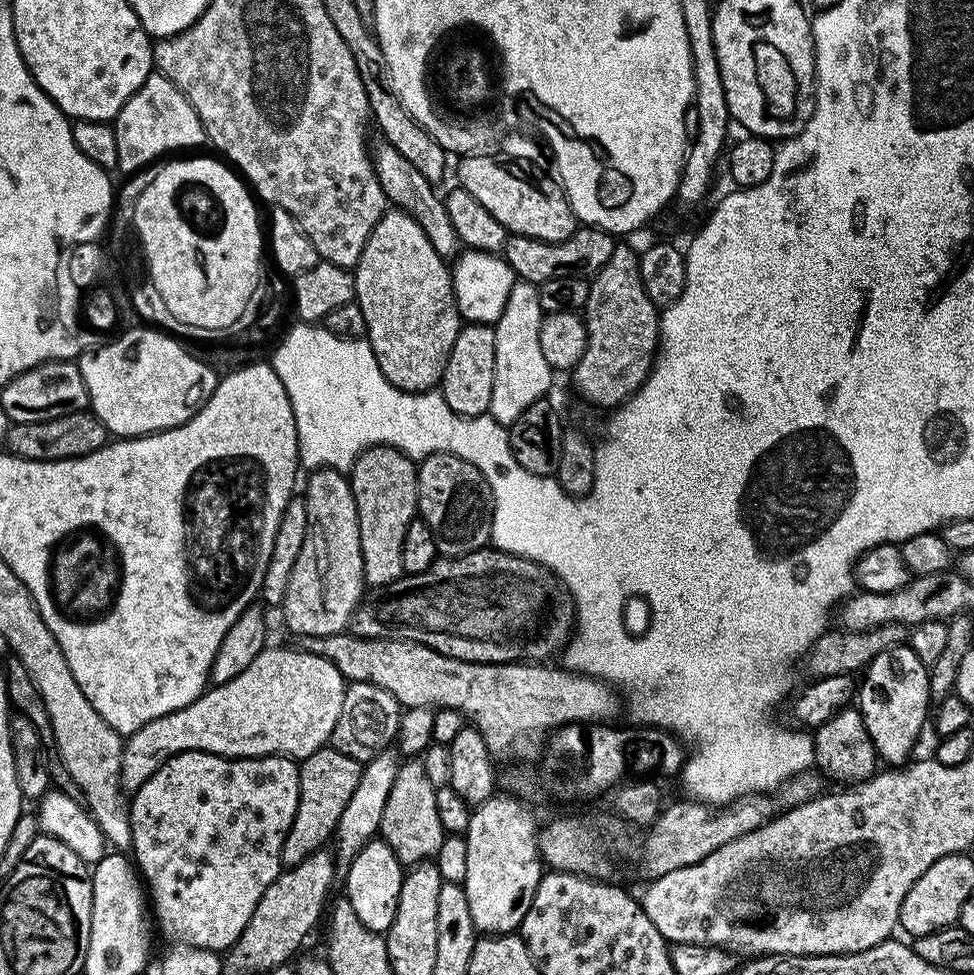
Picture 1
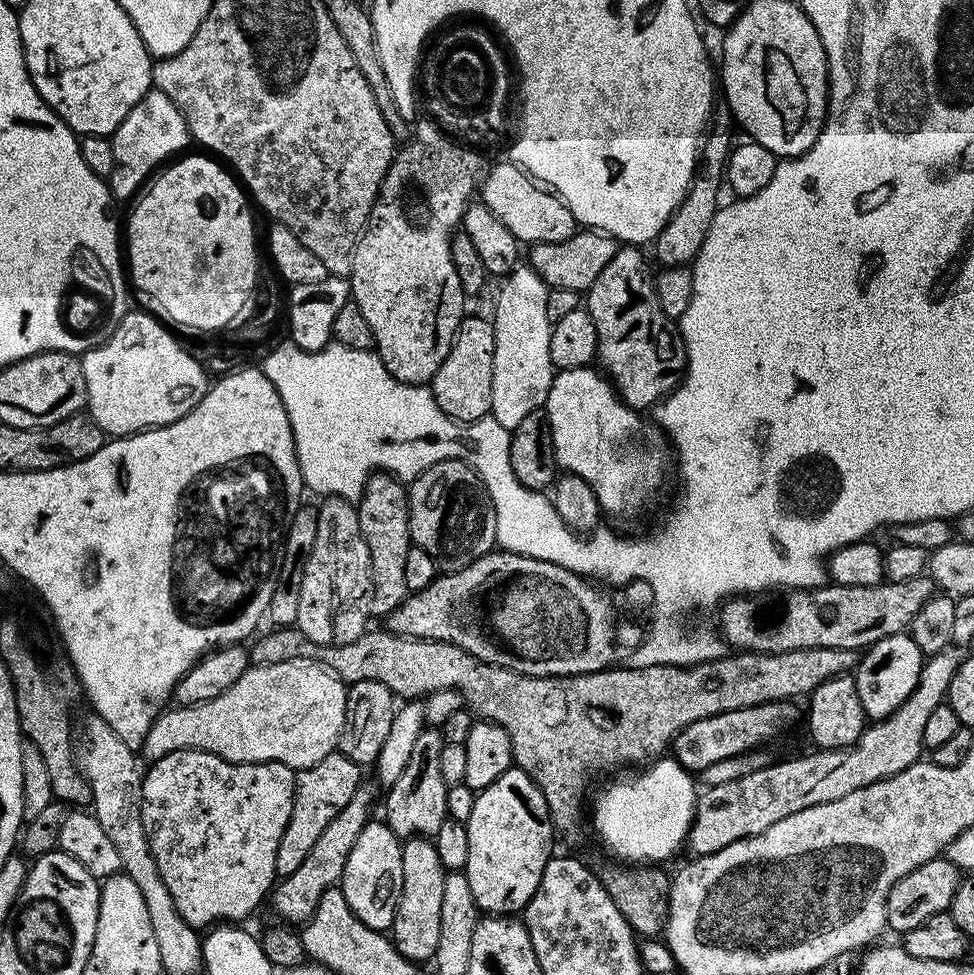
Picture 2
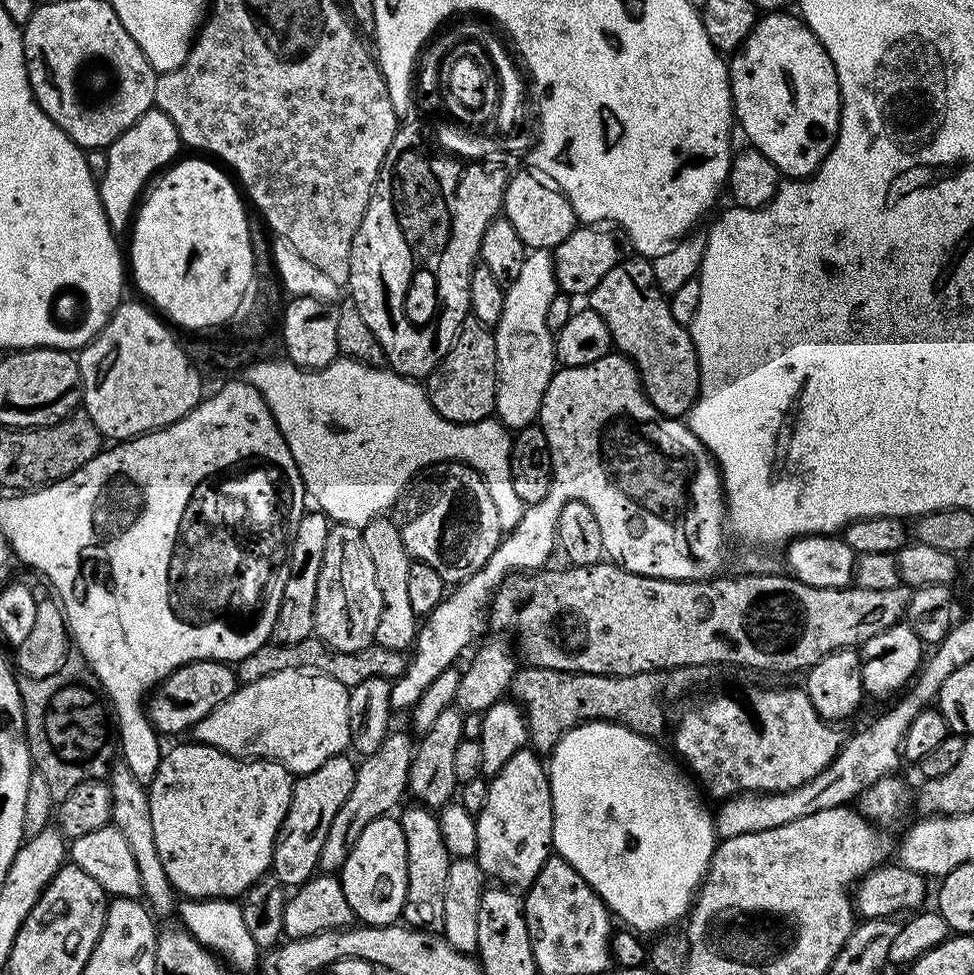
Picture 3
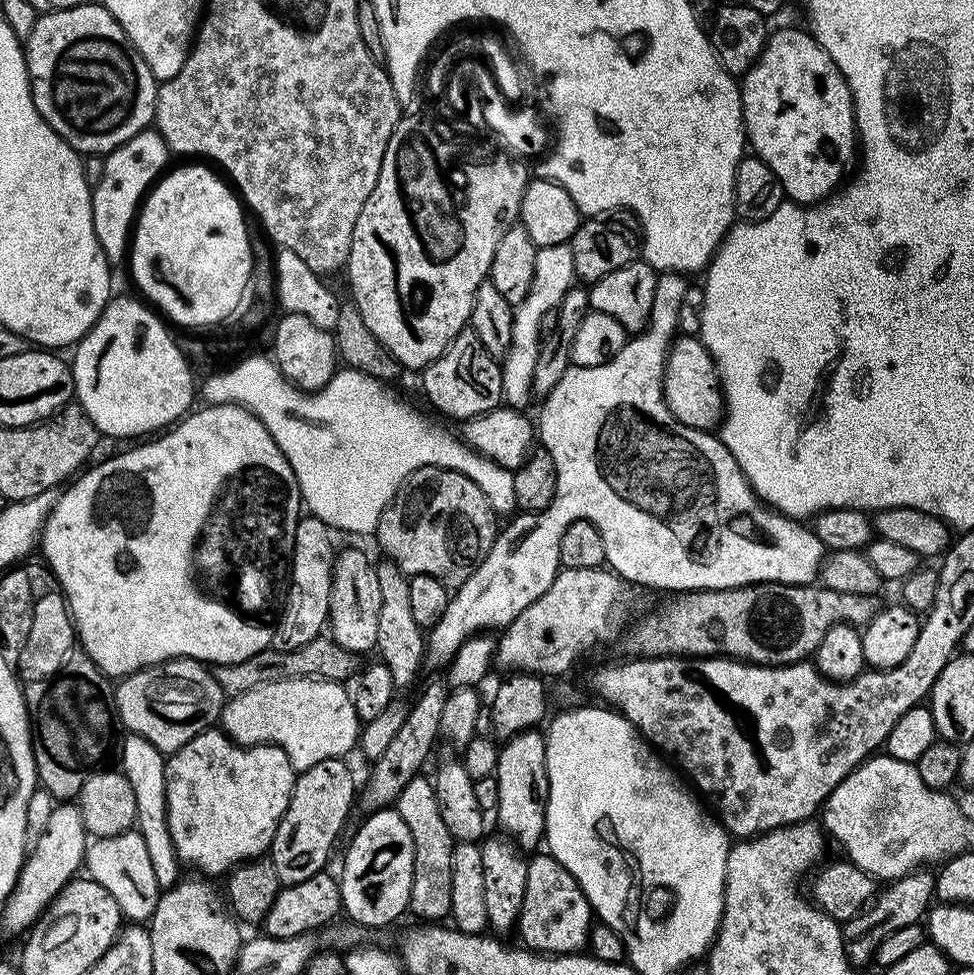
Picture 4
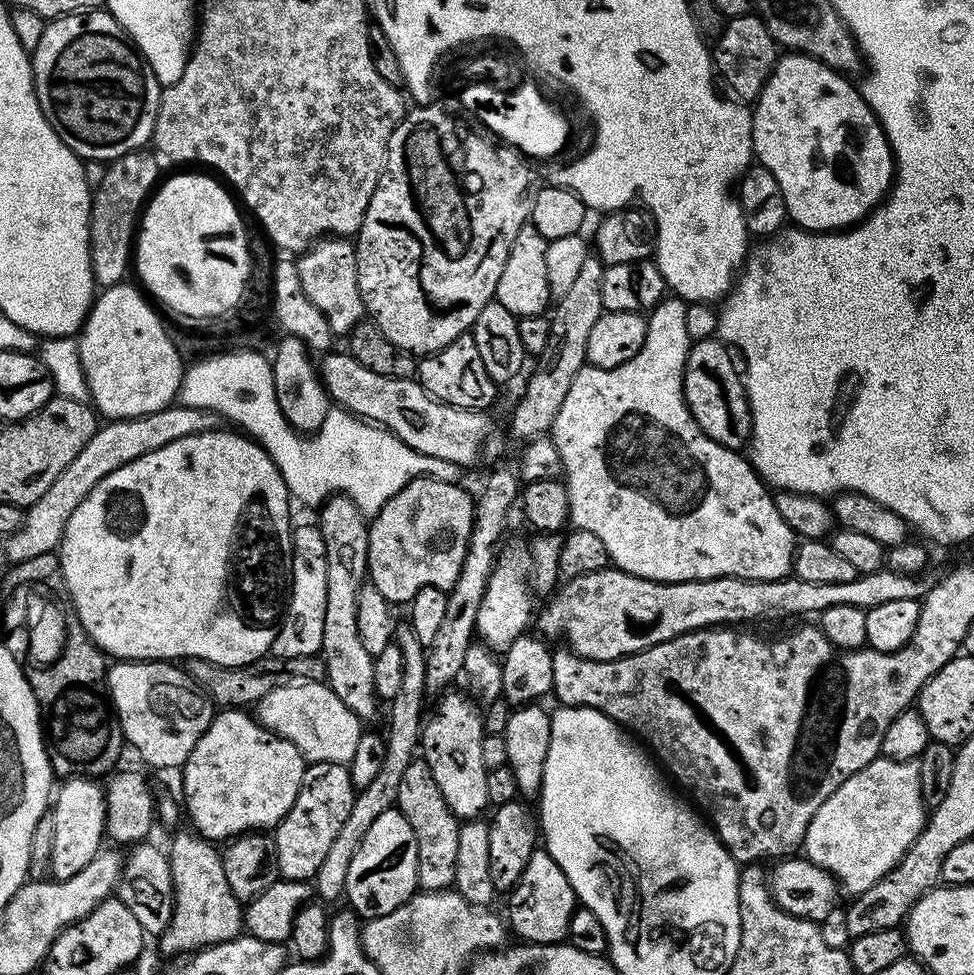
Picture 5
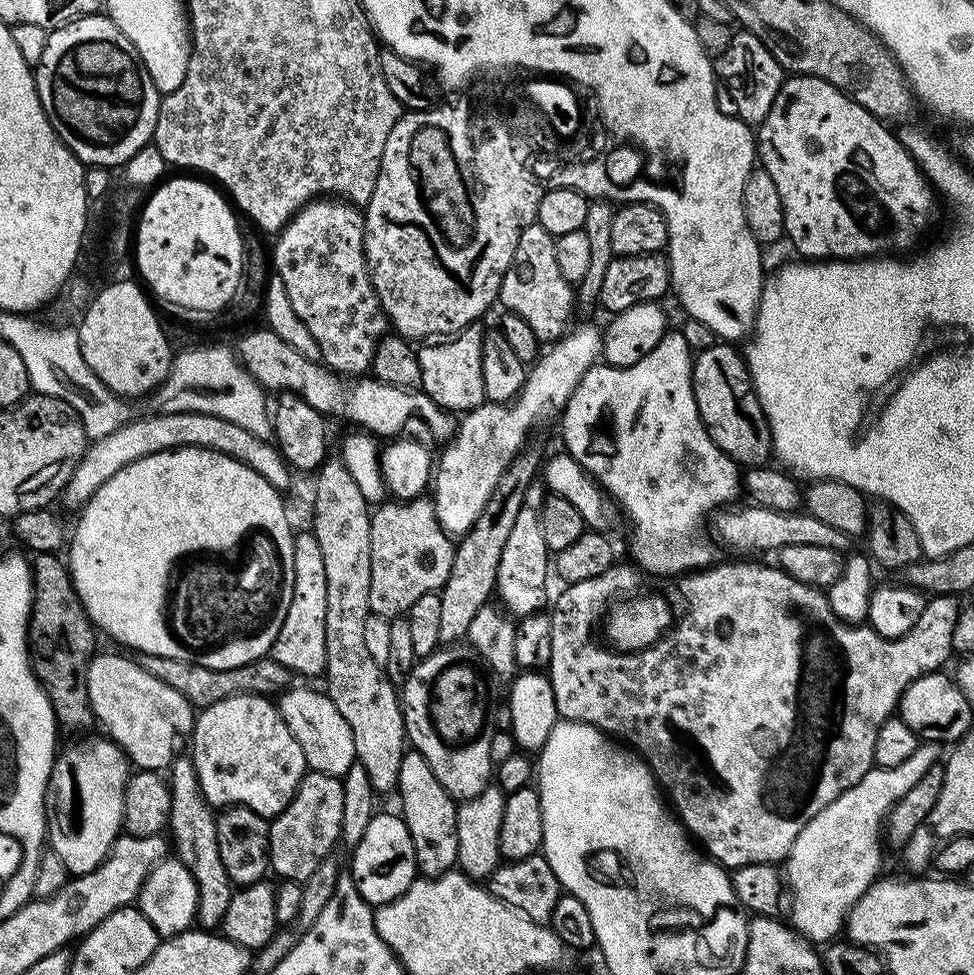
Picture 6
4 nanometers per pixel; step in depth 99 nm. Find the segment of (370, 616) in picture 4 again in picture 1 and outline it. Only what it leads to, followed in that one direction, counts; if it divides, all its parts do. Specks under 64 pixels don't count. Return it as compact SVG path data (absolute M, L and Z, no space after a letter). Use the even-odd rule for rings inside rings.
M317 468L309 471L308 485L302 488L302 495L308 511L306 542L302 542L302 554L290 570L290 582L286 586L286 598L282 605L284 624L290 631L302 636L333 636L345 631L351 625L352 615L360 605L366 592L364 567L362 566L362 546L358 530L358 510L349 477L333 468Z

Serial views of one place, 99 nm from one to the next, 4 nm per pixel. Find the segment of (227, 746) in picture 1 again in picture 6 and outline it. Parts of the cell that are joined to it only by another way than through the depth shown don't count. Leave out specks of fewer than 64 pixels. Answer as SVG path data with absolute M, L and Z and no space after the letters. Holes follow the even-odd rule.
M289 687L278 700L282 718L286 726L290 726L290 734L298 738L298 746L302 746L311 771L343 778L350 766L356 763L354 734L350 734L346 718L338 714L338 706L334 706L334 702L330 702L330 698L323 691L315 692L312 688L296 687Z

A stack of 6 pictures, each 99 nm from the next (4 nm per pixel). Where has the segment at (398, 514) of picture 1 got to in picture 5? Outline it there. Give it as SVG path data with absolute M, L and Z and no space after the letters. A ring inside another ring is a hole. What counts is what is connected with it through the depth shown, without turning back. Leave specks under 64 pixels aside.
M411 626L397 627L394 632L394 642L402 650L402 686L398 694L387 705L388 708L388 732L386 731L386 758L382 758L382 767L378 769L378 778L370 782L370 786L359 789L356 801L352 803L350 815L338 830L338 838L334 838L326 859L322 866L318 866L314 877L314 892L321 901L341 899L346 890L346 873L350 870L350 862L354 862L354 854L358 854L358 846L362 846L362 838L366 838L366 830L378 818L378 814L386 814L386 810L394 807L398 798L398 786L402 783L402 773L406 766L417 759L420 748L420 733L422 731L422 717L425 715L424 699L426 693L424 683L426 682L426 645L418 642L418 634L414 634ZM421 715L421 716L420 716ZM316 884L316 888L315 888Z

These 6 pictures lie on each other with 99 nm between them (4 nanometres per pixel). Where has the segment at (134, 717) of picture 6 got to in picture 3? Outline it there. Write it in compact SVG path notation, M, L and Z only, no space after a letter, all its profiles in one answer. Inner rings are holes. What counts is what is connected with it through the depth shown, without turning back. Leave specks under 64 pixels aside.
M195 660L183 664L158 685L154 695L147 701L148 718L160 734L195 729L196 724L202 722L202 718L206 718L206 714L213 712L222 702L226 702L226 698L230 698L237 687L238 681L231 663L223 660Z

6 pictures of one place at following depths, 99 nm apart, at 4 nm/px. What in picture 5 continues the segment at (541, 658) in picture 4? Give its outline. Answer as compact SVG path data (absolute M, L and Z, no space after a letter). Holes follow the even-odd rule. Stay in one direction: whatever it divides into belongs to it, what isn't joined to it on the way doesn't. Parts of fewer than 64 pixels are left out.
M609 566L561 583L560 593L541 612L539 609L534 628L549 641L564 636L563 643L587 660L617 660L688 632L713 626L740 626L743 620L762 616L804 616L807 612L825 612L830 606L858 606L867 610L882 606L882 602L923 601L933 583L928 574L898 574L887 566L877 572L858 574L854 582L743 580L737 576L665 582L647 580Z

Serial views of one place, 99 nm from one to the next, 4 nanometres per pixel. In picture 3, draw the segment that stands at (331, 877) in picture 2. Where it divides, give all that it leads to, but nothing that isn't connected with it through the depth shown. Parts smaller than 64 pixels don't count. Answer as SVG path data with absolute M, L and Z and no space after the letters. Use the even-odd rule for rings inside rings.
M389 731L387 738L374 750L374 754L363 757L356 764L354 787L346 802L342 802L338 815L330 825L330 834L326 834L326 843L322 846L319 871L332 874L343 868L346 858L350 858L350 850L354 850L354 842L362 835L362 830L370 826L378 818L389 815L392 807L408 792L408 775L412 766L414 740L404 732Z

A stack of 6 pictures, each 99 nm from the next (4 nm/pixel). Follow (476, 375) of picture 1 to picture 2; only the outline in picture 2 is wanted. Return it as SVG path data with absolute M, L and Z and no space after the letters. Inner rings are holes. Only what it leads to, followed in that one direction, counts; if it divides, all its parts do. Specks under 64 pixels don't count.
M465 315L456 331L456 341L446 354L446 362L438 366L438 374L430 382L432 397L451 420L469 424L481 420L492 411L494 390L494 330L495 323L484 316Z

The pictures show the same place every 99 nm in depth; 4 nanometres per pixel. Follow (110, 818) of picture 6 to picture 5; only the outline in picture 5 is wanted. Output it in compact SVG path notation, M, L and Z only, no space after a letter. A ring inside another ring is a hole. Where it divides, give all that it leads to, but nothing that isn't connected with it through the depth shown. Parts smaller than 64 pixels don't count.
M68 778L59 785L54 796L54 811L51 813L54 818L54 854L52 855L51 875L58 880L65 880L96 853L101 851L105 843L106 833L104 831L104 788L92 778Z

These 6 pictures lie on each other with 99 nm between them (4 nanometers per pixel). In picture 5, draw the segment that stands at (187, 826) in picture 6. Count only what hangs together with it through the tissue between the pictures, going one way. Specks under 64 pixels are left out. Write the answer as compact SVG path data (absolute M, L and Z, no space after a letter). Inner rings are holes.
M177 831L172 845L166 848L172 875L172 917L158 944L168 958L180 958L211 944L233 940L244 928L244 908L234 890L230 890L230 882L226 882L221 849L199 832L187 831Z

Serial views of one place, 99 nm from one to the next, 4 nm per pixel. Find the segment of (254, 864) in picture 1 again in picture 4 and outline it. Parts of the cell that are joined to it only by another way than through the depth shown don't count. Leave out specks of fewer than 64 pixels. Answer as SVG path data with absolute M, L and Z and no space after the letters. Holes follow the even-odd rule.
M216 726L190 738L186 746L166 760L168 829L174 838L177 860L205 877L217 878L245 860L263 857L271 849L274 830L278 830L278 822L290 802L297 775L290 758L286 758L286 750L273 744L236 744Z

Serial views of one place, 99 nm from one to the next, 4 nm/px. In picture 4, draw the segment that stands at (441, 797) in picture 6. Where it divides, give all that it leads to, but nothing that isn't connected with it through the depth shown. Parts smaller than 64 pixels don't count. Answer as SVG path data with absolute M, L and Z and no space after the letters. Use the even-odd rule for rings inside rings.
M427 775L415 776L406 786L402 786L402 794L398 794L394 805L396 813L410 826L410 838L414 838L414 866L410 882L410 902L408 912L416 915L420 922L444 922L452 915L450 906L450 885L454 879L454 869L450 861L454 855L454 846L450 829L438 810L436 786Z

